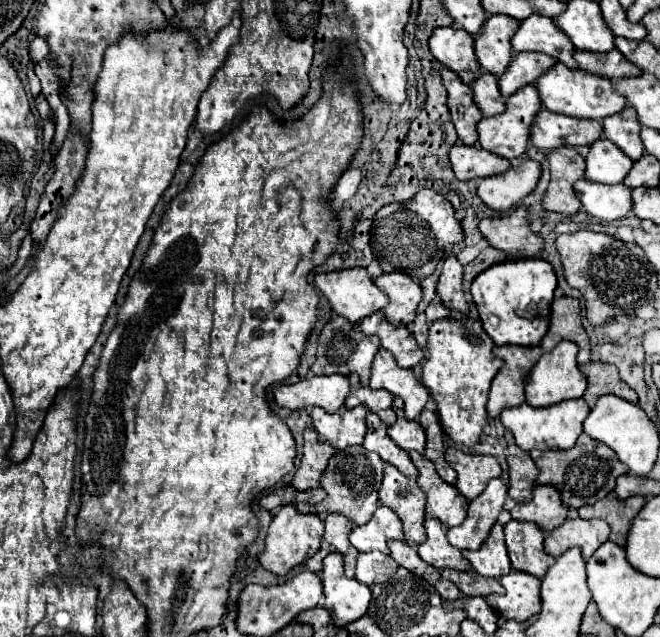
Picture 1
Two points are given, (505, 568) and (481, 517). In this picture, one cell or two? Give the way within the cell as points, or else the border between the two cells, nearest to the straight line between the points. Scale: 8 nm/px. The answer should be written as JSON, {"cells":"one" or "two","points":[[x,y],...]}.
{"cells":"two","points":[[463,552],[465,550],[478,550],[486,542],[486,539],[488,538],[488,535],[490,534],[492,527],[497,522]]}

